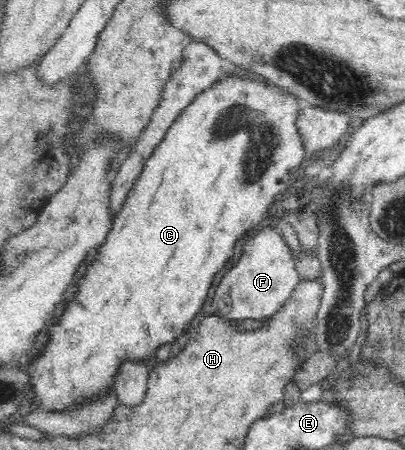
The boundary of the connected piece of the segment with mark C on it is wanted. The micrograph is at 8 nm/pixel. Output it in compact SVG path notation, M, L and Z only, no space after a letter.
M239 74L231 76L221 75L207 90L199 92L195 100L186 106L169 127L163 141L157 146L151 158L147 160L139 178L131 187L123 206L118 210L113 219L111 230L107 233L103 244L98 251L93 263L85 274L78 280L78 290L71 301L64 303L59 310L62 314L56 325L49 328L48 343L38 357L35 357L28 368L28 378L35 392L33 406L43 408L49 412L63 412L77 409L79 404L88 404L101 396L107 396L114 388L115 376L119 366L125 360L140 360L151 365L155 361L155 352L163 344L176 344L183 332L197 313L203 308L205 298L209 296L211 284L215 275L227 264L233 256L235 244L243 238L254 226L259 226L261 220L268 216L268 210L275 200L275 196L297 187L300 184L298 169L306 157L305 147L297 129L296 120L300 108L298 98L284 91L276 84L263 84L260 80L244 78Z

